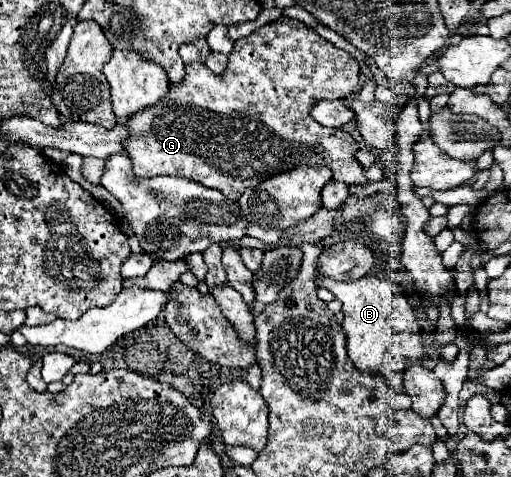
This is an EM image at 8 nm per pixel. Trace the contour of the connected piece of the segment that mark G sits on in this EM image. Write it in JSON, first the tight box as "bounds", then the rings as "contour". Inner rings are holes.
{"bounds":[124,17,366,201],"contour":[[[280,17],[278,21],[256,29],[248,37],[234,41],[234,49],[228,55],[228,67],[222,77],[214,75],[202,63],[186,65],[184,81],[170,85],[168,97],[128,119],[126,125],[130,129],[130,139],[124,145],[138,177],[178,175],[204,187],[218,189],[230,201],[238,201],[244,189],[300,165],[328,167],[336,181],[346,185],[366,185],[366,171],[354,157],[358,143],[348,133],[326,129],[310,117],[312,103],[320,99],[343,99],[359,89],[360,69],[350,53],[328,43],[302,21]]]}

